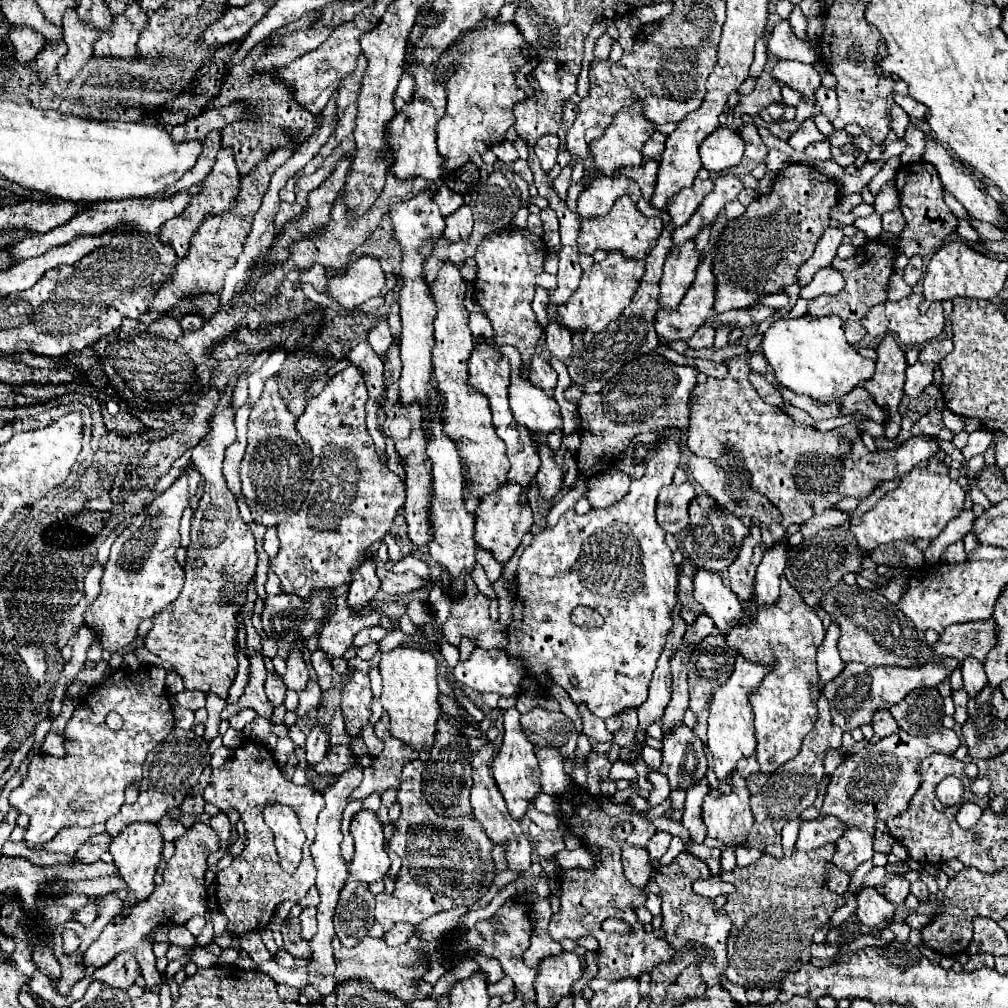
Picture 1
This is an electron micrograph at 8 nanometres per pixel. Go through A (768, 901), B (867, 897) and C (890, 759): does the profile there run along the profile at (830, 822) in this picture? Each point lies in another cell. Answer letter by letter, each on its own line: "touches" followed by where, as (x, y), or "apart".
A: touches (816, 848)
B: apart
C: touches (838, 819)

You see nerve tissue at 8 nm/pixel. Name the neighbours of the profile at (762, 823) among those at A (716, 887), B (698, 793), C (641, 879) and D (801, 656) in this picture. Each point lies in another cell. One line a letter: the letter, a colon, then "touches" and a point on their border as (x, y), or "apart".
A: apart
B: apart
C: apart
D: touches (803, 739)

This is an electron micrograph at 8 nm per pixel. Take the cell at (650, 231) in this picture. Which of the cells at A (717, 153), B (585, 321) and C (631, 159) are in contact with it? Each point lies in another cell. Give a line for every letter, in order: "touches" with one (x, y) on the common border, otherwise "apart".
A: apart
B: touches (625, 255)
C: apart

